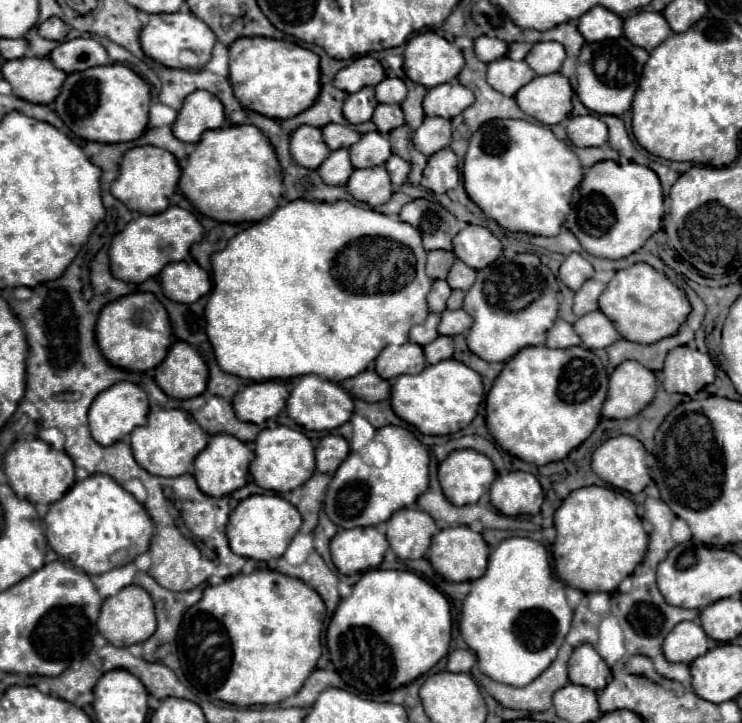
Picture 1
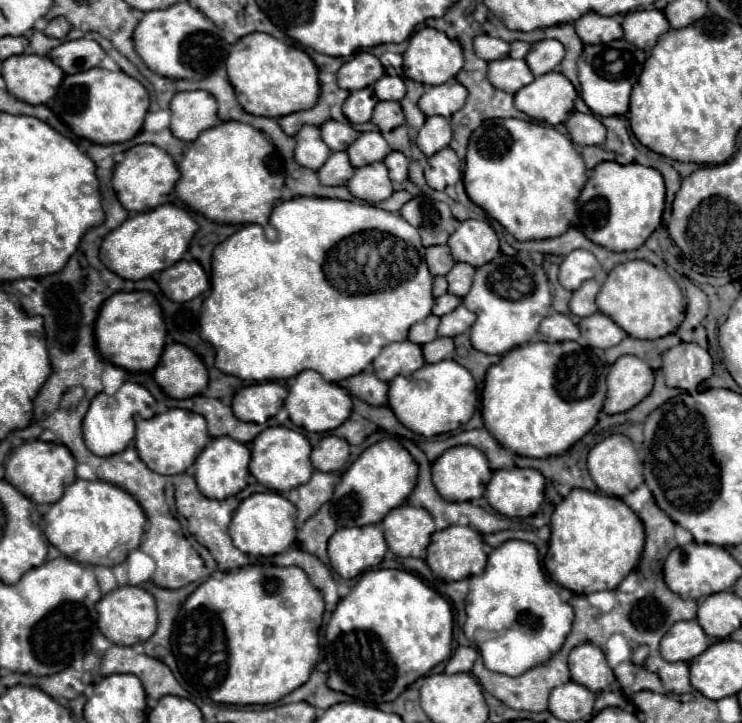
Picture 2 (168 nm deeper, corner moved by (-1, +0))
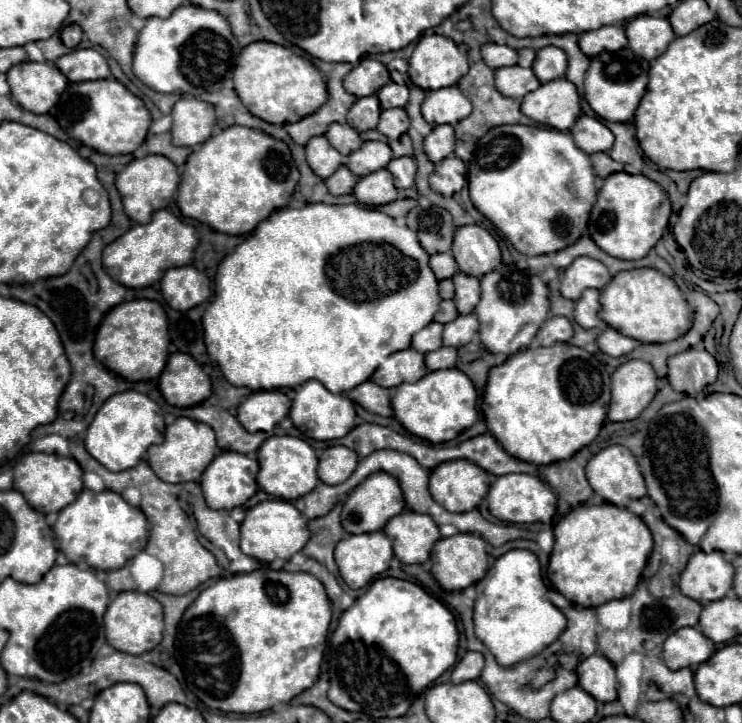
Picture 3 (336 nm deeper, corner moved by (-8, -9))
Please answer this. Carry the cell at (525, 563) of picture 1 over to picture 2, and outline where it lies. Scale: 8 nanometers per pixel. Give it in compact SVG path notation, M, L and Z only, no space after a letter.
M523 540L503 542L489 554L485 572L481 576L471 576L469 582L471 590L465 600L467 620L463 632L469 642L477 644L485 668L489 668L491 672L501 672L505 676L521 676L521 672L529 672L529 668L545 664L545 660L549 660L553 652L561 650L565 636L571 632L573 608L565 600L561 600L557 588L547 580L535 544Z

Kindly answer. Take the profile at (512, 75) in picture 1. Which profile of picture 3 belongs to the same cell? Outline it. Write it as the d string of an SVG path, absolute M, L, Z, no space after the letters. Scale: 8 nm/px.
M520 65L496 69L496 89L504 97L522 99L526 93L530 93L538 87L540 87L540 81L532 73L532 69L524 69Z

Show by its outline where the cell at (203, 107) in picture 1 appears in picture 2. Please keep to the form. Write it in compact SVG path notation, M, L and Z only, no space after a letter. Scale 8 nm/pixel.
M179 92L171 100L171 132L185 142L193 142L203 130L219 124L217 100L205 92Z

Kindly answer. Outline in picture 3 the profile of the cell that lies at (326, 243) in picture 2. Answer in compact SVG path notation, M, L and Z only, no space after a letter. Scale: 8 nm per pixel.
M308 203L300 209L278 209L268 219L264 219L256 231L240 243L232 255L224 257L218 265L214 279L214 301L208 305L202 327L204 327L204 343L208 355L214 363L218 363L224 377L236 387L248 387L252 391L260 389L280 389L280 387L296 387L304 381L316 379L332 393L344 393L354 389L356 385L368 381L380 361L384 357L408 349L412 335L424 325L428 325L440 305L438 295L438 279L434 277L428 265L428 253L418 243L416 233L412 233L406 225L398 225L390 215L378 209L364 209L358 205L326 205L326 203Z

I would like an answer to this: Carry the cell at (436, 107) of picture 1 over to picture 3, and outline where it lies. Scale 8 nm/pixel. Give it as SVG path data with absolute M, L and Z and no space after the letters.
M456 85L428 91L422 105L422 115L430 125L442 125L442 123L456 125L470 113L472 113L472 103L460 93Z

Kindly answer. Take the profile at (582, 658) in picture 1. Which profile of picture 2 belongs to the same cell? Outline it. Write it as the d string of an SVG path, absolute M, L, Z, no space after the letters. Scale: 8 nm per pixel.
M581 644L569 654L571 680L589 688L591 692L607 690L615 682L615 674L609 668L605 654L595 644Z

